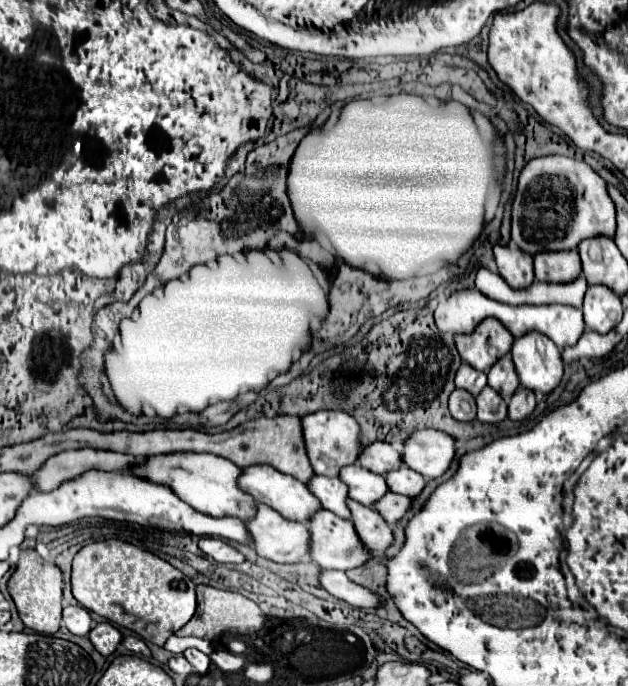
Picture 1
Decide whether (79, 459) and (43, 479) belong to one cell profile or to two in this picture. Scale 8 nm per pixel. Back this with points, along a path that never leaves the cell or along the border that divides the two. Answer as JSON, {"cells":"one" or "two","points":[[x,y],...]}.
{"cells":"one","points":[[61,464]]}

